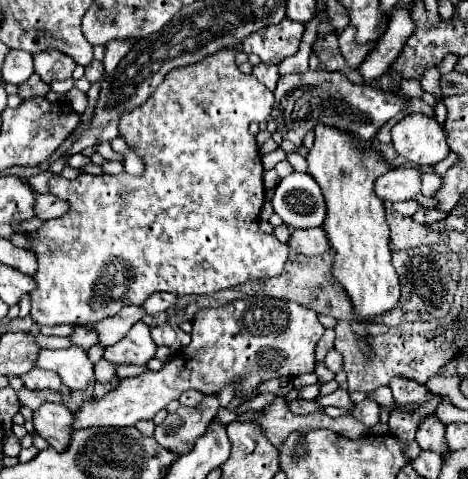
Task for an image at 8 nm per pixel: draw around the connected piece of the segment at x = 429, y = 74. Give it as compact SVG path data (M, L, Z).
M427 68L423 78L421 78L421 86L425 92L431 92L437 100L443 100L441 96L441 88L439 88L439 70L437 68Z

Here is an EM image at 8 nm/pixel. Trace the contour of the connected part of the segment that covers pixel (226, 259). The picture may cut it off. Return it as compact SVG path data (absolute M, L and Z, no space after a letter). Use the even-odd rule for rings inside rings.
M219 50L217 54L209 55L199 64L191 64L191 68L177 68L167 76L167 80L155 90L151 100L143 104L141 108L135 108L135 112L125 112L121 120L121 136L127 144L135 148L135 152L145 160L145 174L143 176L131 176L127 172L121 172L117 176L101 174L81 174L77 180L67 180L63 176L55 176L49 180L51 194L55 194L61 200L67 200L71 210L55 220L49 220L43 224L41 230L33 232L33 252L37 254L39 260L39 270L35 274L37 280L37 292L31 292L31 318L37 324L45 326L59 326L59 324L73 324L73 326L87 326L95 324L103 318L115 316L123 306L129 304L143 304L147 296L155 292L171 292L177 296L187 296L187 294L213 294L225 288L239 286L247 280L255 278L271 278L279 276L283 272L283 264L289 254L289 246L281 244L273 234L265 234L259 230L259 212L265 202L265 188L263 188L263 164L261 164L261 154L255 142L255 136L249 132L251 122L265 122L267 116L273 112L273 92L263 88L253 76L247 76L239 72L235 64L235 50Z

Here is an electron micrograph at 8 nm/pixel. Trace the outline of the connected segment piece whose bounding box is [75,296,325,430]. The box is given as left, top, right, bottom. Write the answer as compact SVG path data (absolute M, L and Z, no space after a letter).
M247 296L219 308L203 308L193 318L189 346L167 360L161 370L119 378L117 386L101 400L85 402L75 414L75 430L91 426L125 428L135 426L139 420L153 420L159 410L191 388L205 396L217 396L223 386L235 384L235 398L251 400L267 380L313 372L315 346L323 332L325 326L319 322L319 314L293 300Z

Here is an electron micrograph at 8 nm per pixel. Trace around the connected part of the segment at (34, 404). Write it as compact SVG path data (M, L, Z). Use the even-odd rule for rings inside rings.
M23 388L17 396L19 396L21 406L27 406L31 410L37 410L45 402L55 402L55 404L63 402L63 394L59 390L49 390L49 388L47 390L29 390L29 388Z

